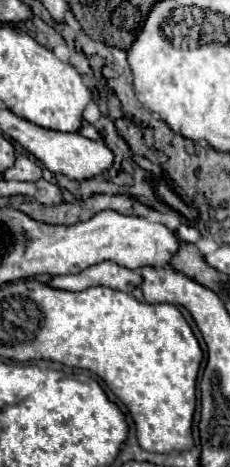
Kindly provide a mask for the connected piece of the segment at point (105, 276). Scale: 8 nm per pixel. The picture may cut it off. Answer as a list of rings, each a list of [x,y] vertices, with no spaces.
[[[100,262],[88,266],[78,274],[54,276],[48,280],[48,286],[58,290],[86,290],[90,286],[108,286],[120,292],[132,292],[136,286],[140,286],[140,282],[142,278],[136,270],[118,266],[114,262]]]

